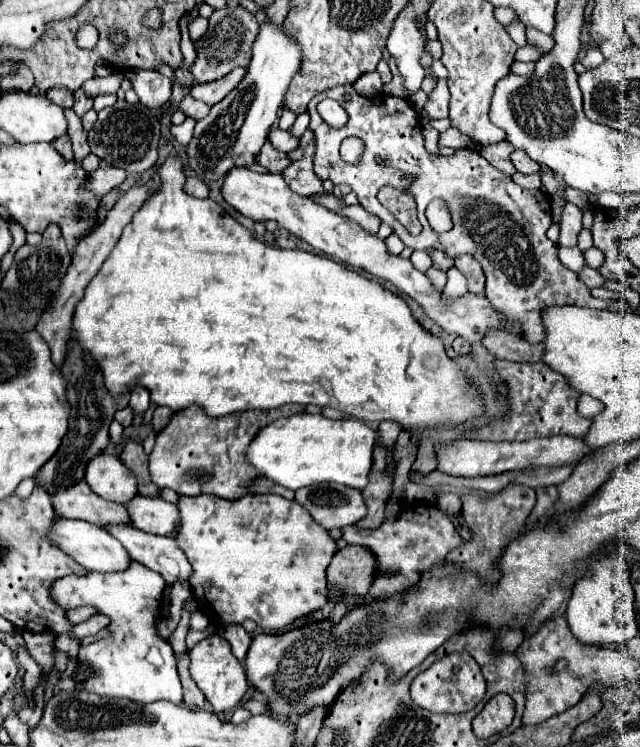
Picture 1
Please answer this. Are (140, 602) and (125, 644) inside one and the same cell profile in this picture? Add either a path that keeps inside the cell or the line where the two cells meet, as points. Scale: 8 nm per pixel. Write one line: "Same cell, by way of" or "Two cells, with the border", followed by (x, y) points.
Same cell, by way of (132, 613), (138, 642)

